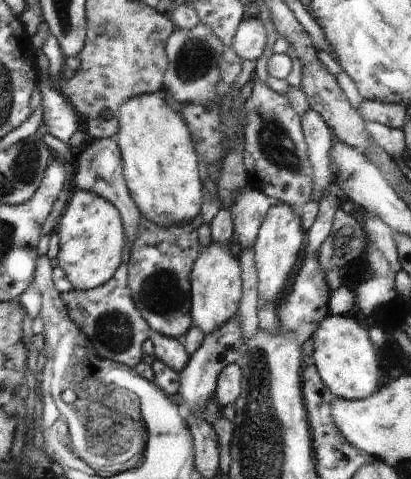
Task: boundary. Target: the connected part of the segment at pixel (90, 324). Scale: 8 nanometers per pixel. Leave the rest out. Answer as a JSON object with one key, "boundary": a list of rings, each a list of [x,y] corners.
{"boundary":[[[121,264],[113,277],[102,286],[91,290],[72,289],[60,294],[69,319],[83,332],[88,344],[100,359],[134,369],[144,355],[143,342],[152,336],[149,324],[143,320],[133,304],[129,292],[128,264]]]}

